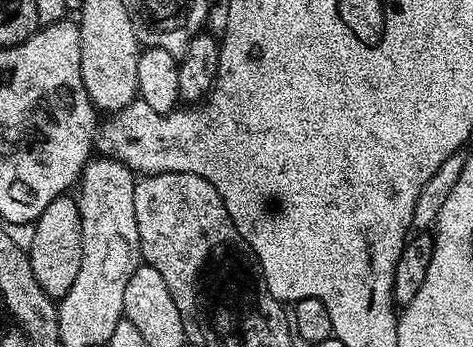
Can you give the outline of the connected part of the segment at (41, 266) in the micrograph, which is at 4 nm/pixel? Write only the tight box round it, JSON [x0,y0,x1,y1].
[27,195,81,299]

